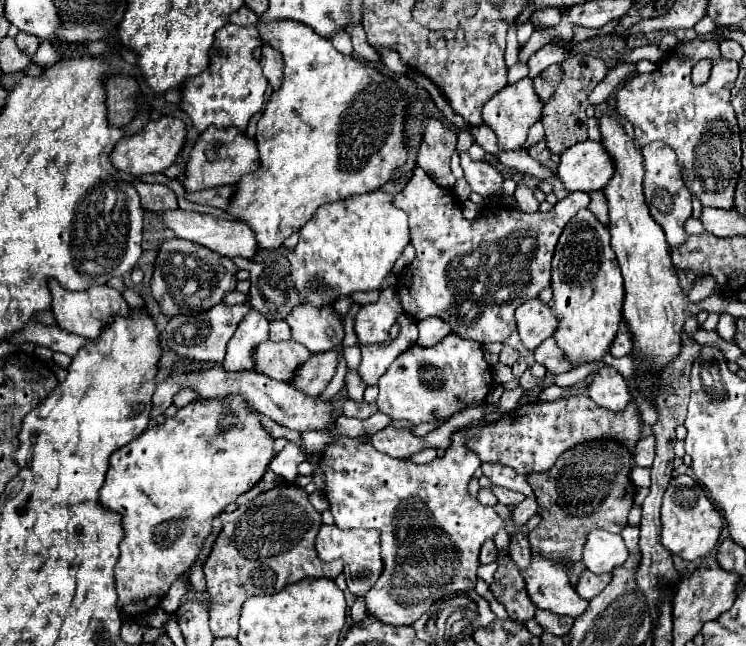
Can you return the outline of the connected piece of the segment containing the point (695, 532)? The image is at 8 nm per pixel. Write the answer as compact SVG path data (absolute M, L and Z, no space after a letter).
M676 476L678 488L668 486L662 502L662 544L684 560L698 560L712 552L724 528L722 514L708 500L704 488L690 476Z

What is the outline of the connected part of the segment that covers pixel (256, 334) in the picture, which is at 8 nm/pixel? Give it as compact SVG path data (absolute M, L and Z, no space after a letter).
M248 312L248 318L240 322L240 328L228 342L226 358L222 360L222 368L226 372L244 372L254 370L256 362L252 358L254 348L260 342L268 340L268 320L258 312Z

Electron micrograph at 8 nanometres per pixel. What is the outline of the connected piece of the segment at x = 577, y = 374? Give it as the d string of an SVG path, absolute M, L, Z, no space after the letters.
M602 362L584 364L570 372L556 375L555 384L560 387L568 387L584 380L592 371L607 366Z

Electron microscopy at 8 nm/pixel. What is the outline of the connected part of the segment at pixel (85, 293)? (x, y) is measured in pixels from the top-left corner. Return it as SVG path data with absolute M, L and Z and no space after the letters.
M50 280L50 294L52 294L52 314L56 318L56 324L72 334L84 336L88 340L96 340L100 336L100 330L112 322L112 314L122 314L128 316L130 308L126 304L126 300L122 298L122 294L110 286L90 286L88 290L80 290L80 292L72 292L62 288L56 280Z

